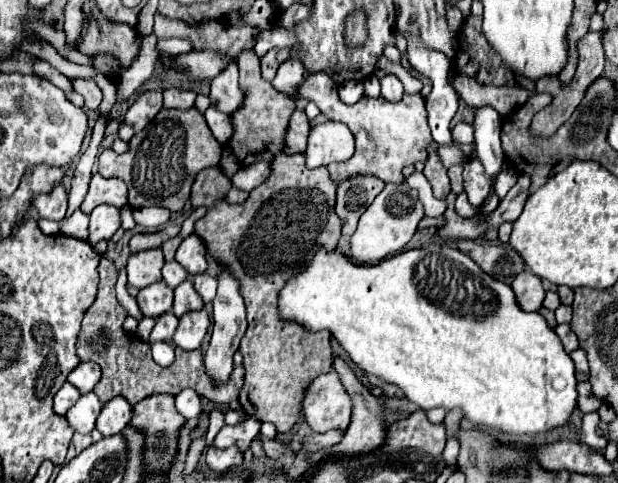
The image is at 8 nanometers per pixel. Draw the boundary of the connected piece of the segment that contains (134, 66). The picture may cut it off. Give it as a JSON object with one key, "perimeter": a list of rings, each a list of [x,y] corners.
{"perimeter":[[[155,35],[143,37],[139,55],[131,63],[131,67],[121,73],[121,83],[117,83],[117,99],[127,99],[151,77],[157,57],[159,57],[157,37]]]}

